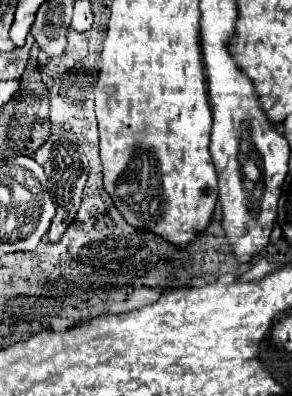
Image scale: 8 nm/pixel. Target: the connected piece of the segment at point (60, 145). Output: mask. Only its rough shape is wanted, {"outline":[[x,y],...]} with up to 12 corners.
{"outline":[[72,130],[50,134],[32,156],[56,204],[56,242],[80,208],[88,160]]}

